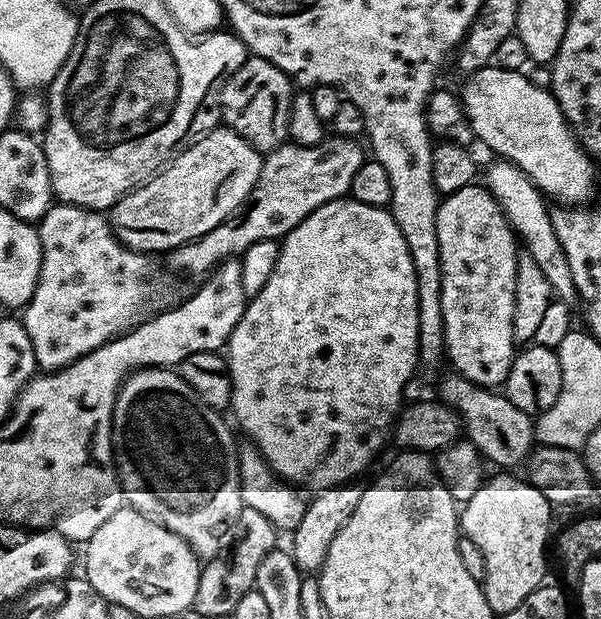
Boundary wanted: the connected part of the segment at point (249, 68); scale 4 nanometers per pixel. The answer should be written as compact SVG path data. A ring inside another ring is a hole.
M251 56L225 82L219 96L221 120L258 152L269 153L288 143L289 114L293 99L293 81L280 68L259 56Z

